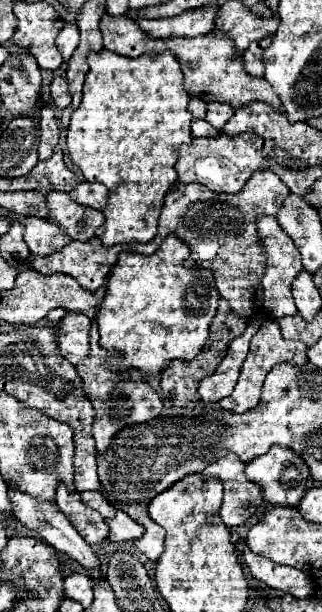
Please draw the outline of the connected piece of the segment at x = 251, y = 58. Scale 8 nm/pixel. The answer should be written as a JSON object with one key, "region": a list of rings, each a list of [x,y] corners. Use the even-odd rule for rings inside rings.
{"region":[[[271,36],[269,38],[263,38],[261,42],[253,42],[249,44],[247,52],[243,54],[243,66],[245,66],[245,72],[247,74],[253,74],[253,76],[263,76],[261,74],[261,66],[263,66],[263,60],[261,60],[261,54],[263,50],[271,44]]]}

